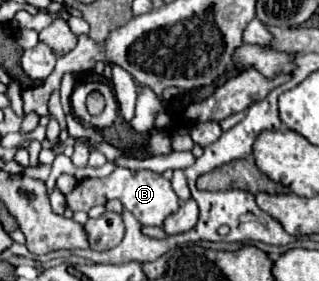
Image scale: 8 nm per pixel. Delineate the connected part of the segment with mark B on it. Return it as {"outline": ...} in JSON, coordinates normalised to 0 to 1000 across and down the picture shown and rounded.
{"outline":[[[367,598],[329,633],[266,633],[254,641],[223,690],[204,698],[210,740],[229,754],[279,754],[304,726],[329,726],[342,712],[379,712],[392,747],[404,747],[448,804],[511,804],[517,776],[561,747],[561,705],[549,698],[536,648],[517,641],[505,619],[473,605],[404,612],[398,598]]]}

